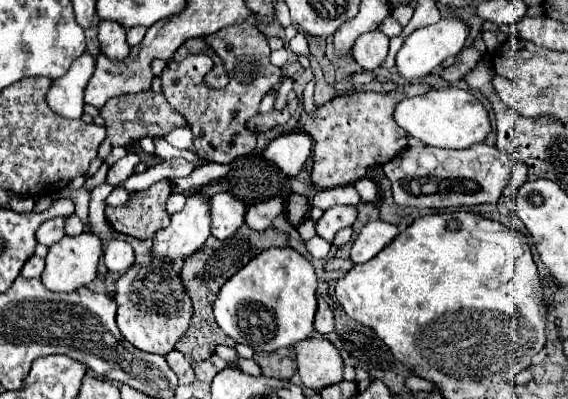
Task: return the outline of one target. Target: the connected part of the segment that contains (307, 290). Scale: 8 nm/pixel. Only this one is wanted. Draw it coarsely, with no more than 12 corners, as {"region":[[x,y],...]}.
{"region":[[292,247],[260,253],[214,301],[254,351],[314,331],[316,275]]}

